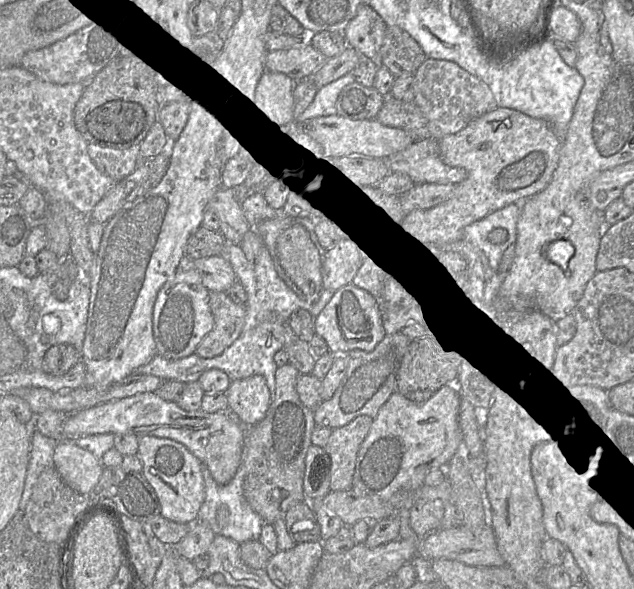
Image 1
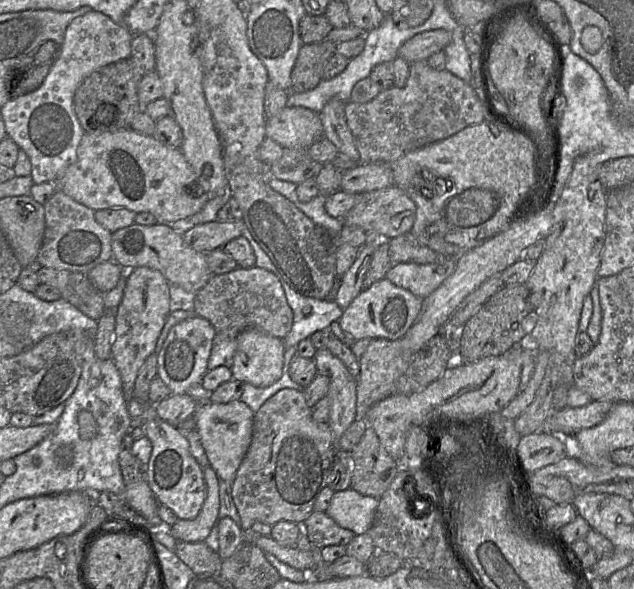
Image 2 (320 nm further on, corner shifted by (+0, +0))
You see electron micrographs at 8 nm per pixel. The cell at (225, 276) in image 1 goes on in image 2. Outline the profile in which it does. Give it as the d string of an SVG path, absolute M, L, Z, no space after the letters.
M166 223L153 225L133 224L111 234L112 260L128 271L137 267L149 267L163 274L169 284L187 292L196 293L211 276L205 253L188 246L183 235L173 231Z

